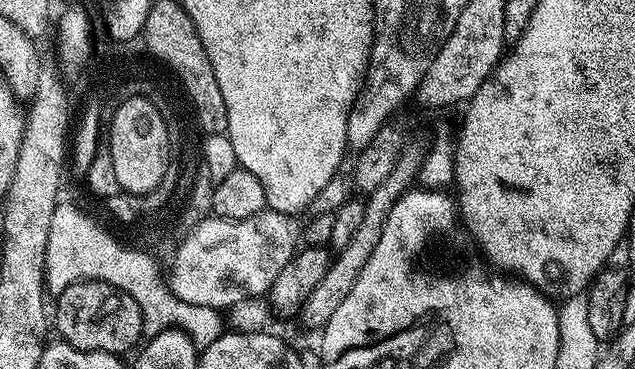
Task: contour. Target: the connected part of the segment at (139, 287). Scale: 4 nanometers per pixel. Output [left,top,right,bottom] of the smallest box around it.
[44,200,221,351]

